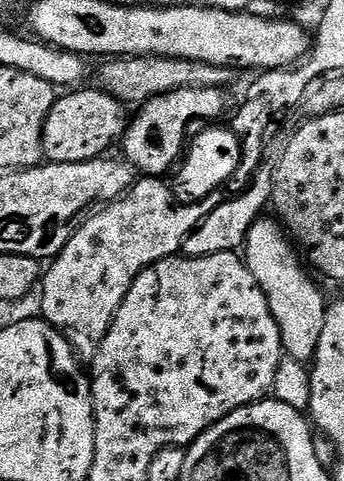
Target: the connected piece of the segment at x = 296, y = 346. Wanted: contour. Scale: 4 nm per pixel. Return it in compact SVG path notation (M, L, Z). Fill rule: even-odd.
M262 219L251 227L243 246L243 260L255 283L259 283L259 287L264 291L275 323L279 323L284 356L309 363L313 360L319 335L323 331L327 300L325 301L321 294L320 287L309 278L310 270L303 264L286 230L276 220L273 221Z

